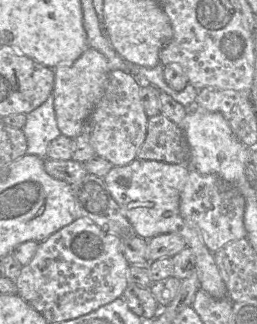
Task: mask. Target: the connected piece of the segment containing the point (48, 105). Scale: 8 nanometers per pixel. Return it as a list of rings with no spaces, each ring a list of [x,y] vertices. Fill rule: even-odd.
[[[53,93],[26,116],[26,124],[22,129],[27,139],[27,153],[48,158],[49,143],[61,135],[56,121]]]

